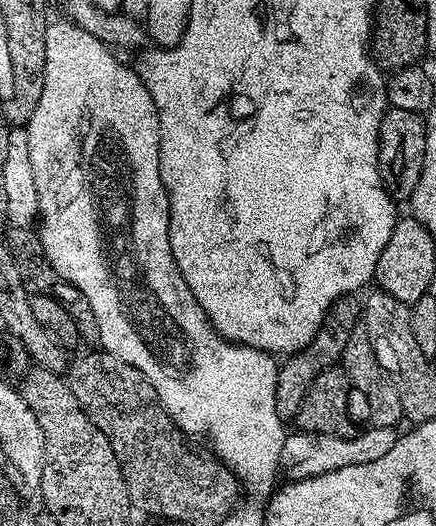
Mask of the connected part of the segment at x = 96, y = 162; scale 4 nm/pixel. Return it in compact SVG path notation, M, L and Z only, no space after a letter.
M60 20L52 21L45 32L45 72L43 73L43 87L41 100L37 100L37 108L31 119L25 123L27 139L29 140L29 160L33 163L33 180L37 184L37 200L39 201L38 221L41 225L37 233L43 241L45 256L53 264L55 273L79 291L82 298L89 300L93 308L93 316L97 316L97 324L101 328L99 346L104 351L121 360L125 364L133 364L133 368L146 374L153 384L165 412L173 419L175 425L184 435L200 434L211 441L210 449L223 465L230 467L232 474L239 479L242 489L259 504L266 503L276 489L275 474L280 473L279 461L281 448L285 437L285 419L277 412L277 376L280 363L272 355L263 350L239 346L222 338L215 325L207 318L207 313L197 304L189 284L185 284L185 276L181 276L181 268L177 268L177 260L173 260L173 248L169 248L169 216L171 205L169 196L165 192L165 184L161 184L161 168L159 167L159 149L161 148L161 132L159 131L159 110L153 104L153 96L145 88L145 84L135 75L134 69L127 66L118 58L110 46L106 46L97 36L85 32L77 24Z

